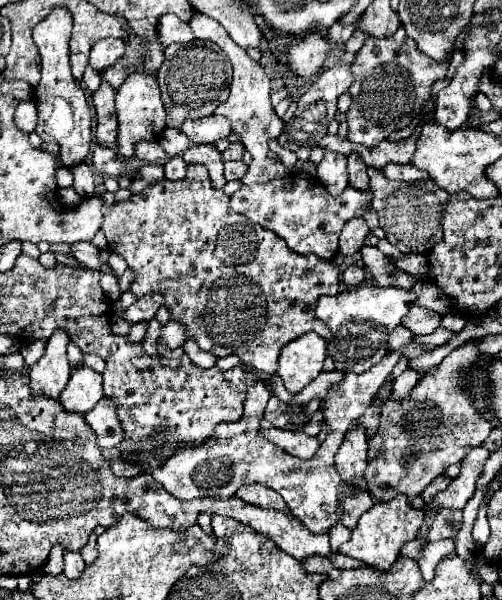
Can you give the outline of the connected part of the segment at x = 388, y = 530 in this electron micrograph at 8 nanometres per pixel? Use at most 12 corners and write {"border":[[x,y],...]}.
{"border":[[405,494],[359,518],[345,556],[389,570],[425,510]]}

